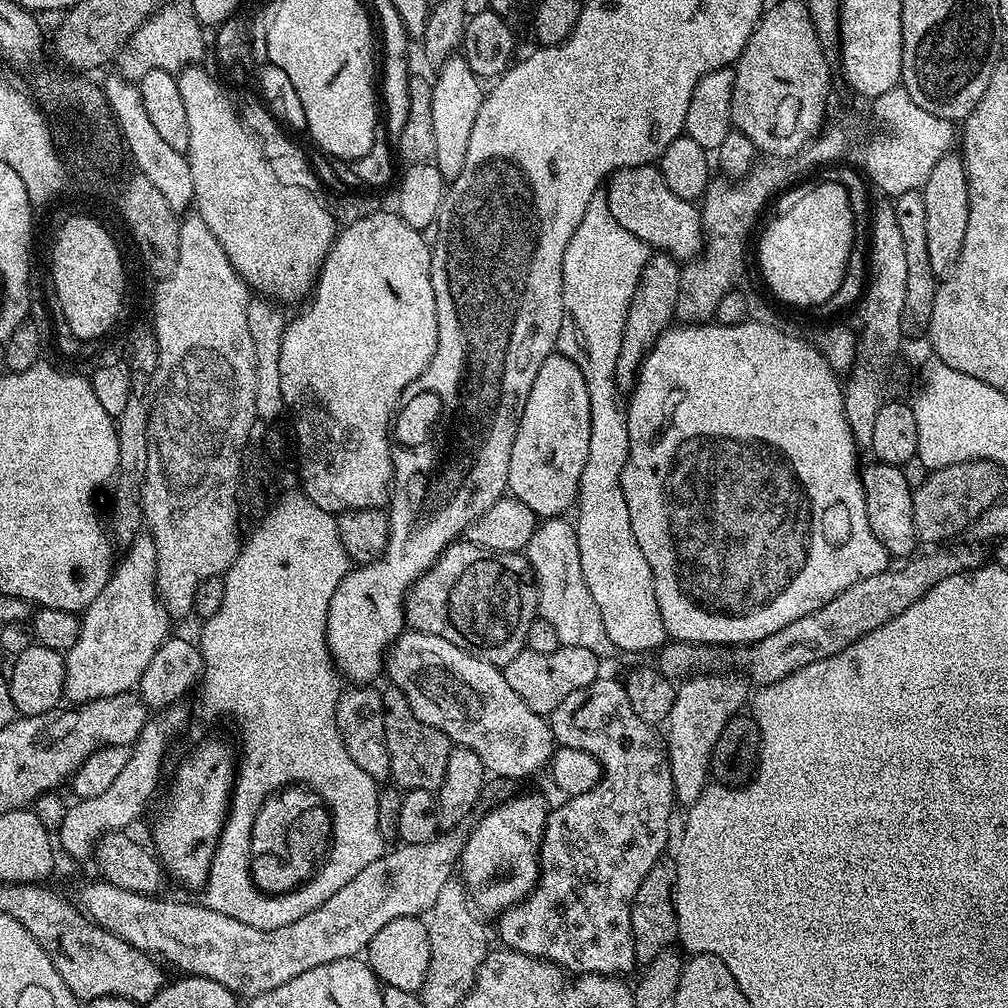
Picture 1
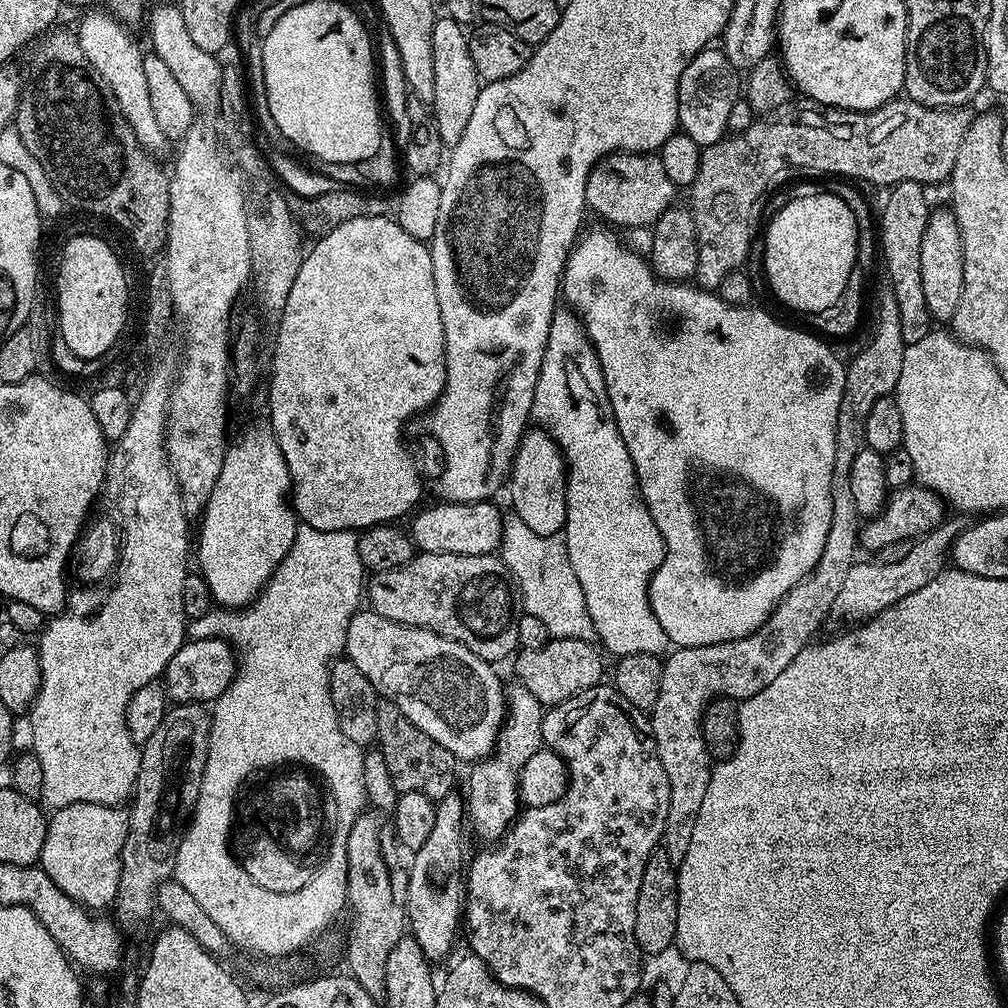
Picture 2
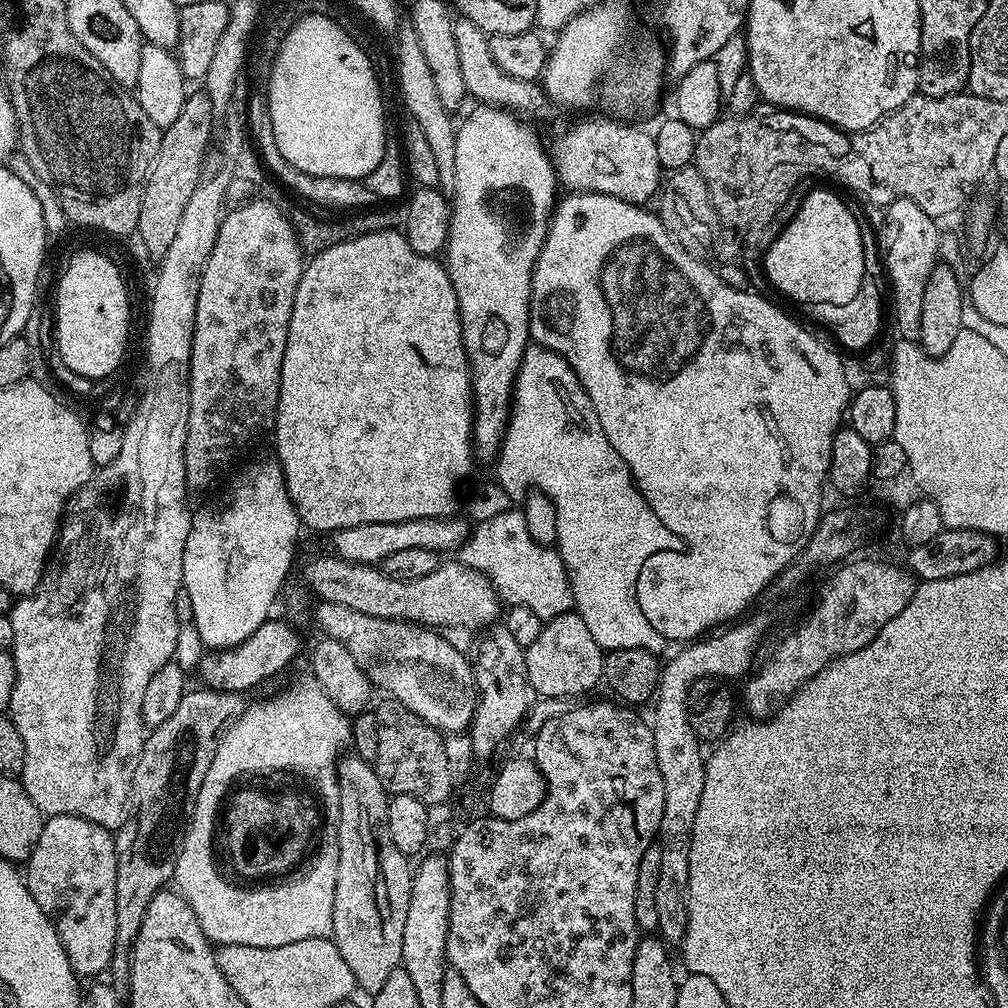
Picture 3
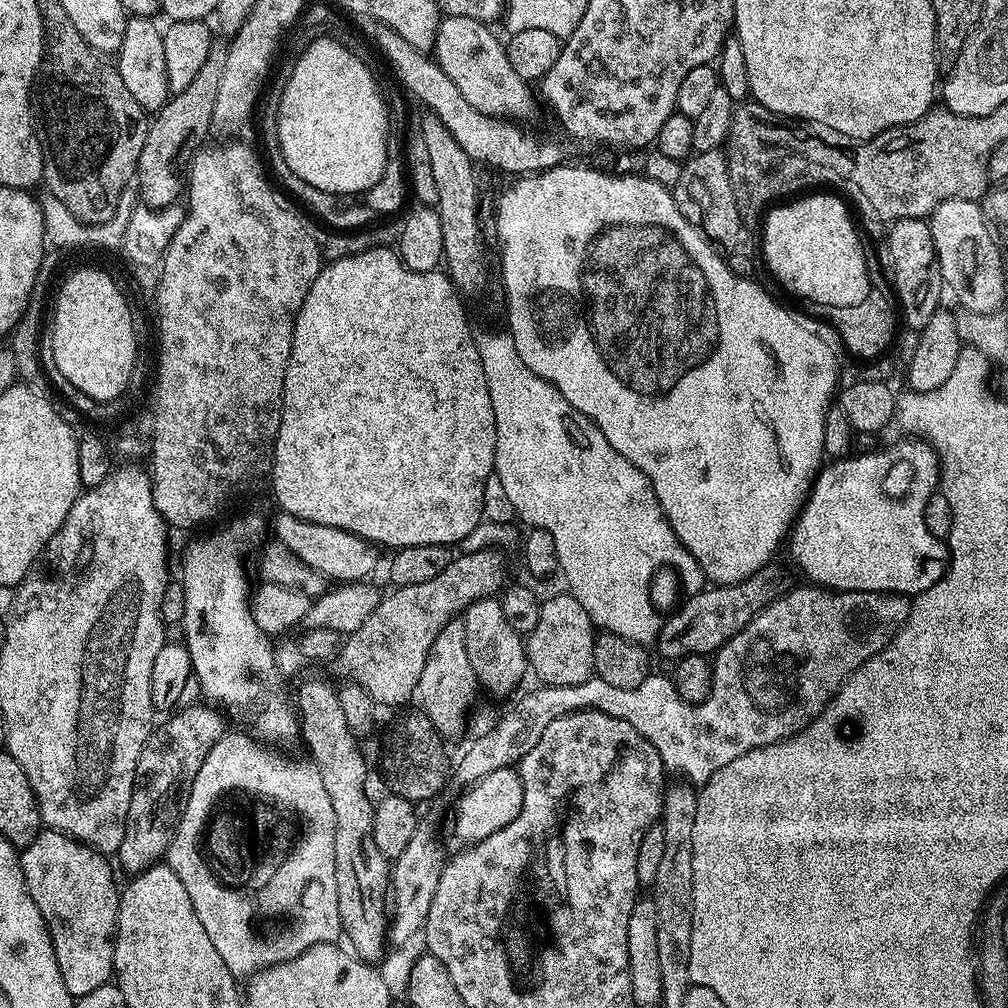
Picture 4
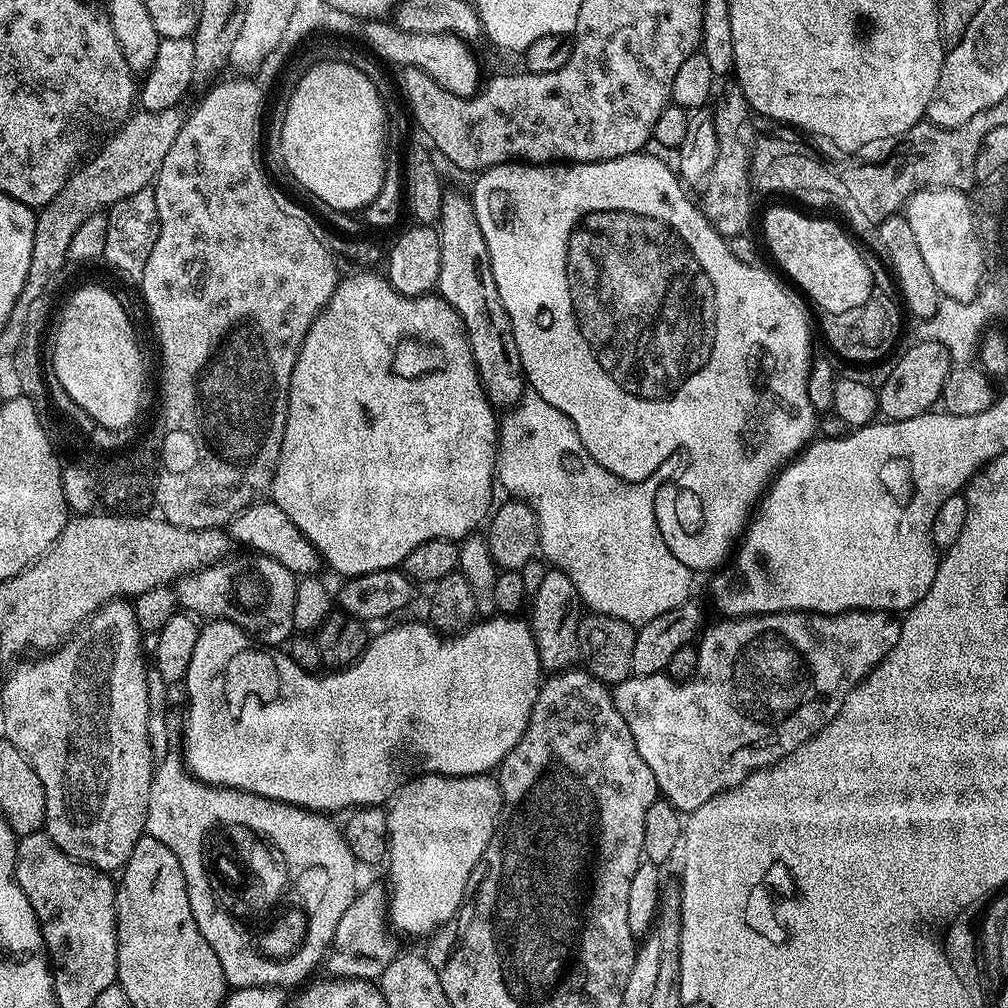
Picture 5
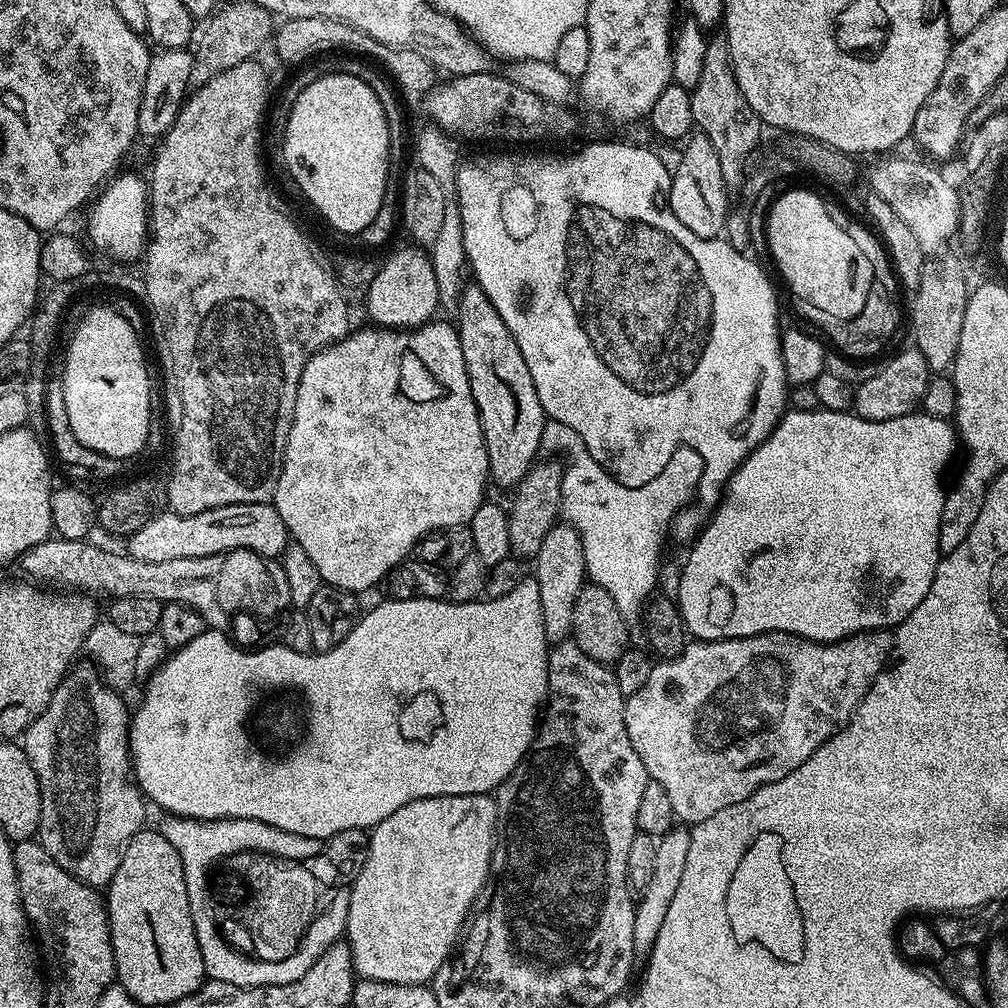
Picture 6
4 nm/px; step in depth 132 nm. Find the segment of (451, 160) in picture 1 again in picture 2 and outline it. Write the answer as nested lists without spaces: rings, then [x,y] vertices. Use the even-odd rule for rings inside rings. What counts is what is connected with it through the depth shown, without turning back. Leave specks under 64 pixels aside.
[[[444,14],[437,19],[434,26],[434,98],[430,101],[430,111],[438,138],[442,138],[446,146],[462,138],[482,87],[481,78],[474,70],[474,58],[470,58],[468,38],[465,25],[454,22],[454,18]]]

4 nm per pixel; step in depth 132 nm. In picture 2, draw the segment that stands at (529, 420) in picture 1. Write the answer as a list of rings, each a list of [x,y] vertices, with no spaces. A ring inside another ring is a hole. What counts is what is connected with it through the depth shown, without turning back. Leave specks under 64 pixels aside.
[[[543,430],[525,431],[520,439],[516,456],[512,460],[510,488],[512,484],[511,511],[534,534],[554,536],[563,533],[566,523],[566,490],[568,489],[568,470],[564,456],[556,441]]]

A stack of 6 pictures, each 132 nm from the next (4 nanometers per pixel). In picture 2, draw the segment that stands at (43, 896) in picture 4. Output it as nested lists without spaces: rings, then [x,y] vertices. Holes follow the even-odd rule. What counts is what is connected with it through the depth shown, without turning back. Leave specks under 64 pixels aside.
[[[75,804],[65,808],[57,808],[47,817],[48,829],[46,842],[42,842],[42,854],[38,866],[46,870],[50,882],[58,886],[71,898],[89,910],[104,910],[113,903],[120,881],[120,859],[122,846],[128,833],[128,812],[123,807],[110,804]]]

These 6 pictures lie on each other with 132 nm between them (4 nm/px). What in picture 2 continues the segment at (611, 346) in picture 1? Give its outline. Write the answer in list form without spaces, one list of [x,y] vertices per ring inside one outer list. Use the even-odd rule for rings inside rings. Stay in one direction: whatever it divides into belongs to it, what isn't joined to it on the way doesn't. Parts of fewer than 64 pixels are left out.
[[[557,311],[552,317],[542,370],[534,386],[531,415],[531,419],[535,423],[537,420],[540,423],[537,425],[556,441],[568,470],[566,523],[562,533],[566,550],[586,598],[586,609],[596,631],[595,639],[604,643],[603,651],[613,652],[616,658],[630,654],[663,657],[669,651],[670,641],[648,605],[648,583],[664,561],[664,539],[658,526],[654,526],[654,518],[640,493],[630,450],[626,450],[626,442],[622,434],[618,434],[596,351],[584,331],[581,317],[575,311],[567,311]]]

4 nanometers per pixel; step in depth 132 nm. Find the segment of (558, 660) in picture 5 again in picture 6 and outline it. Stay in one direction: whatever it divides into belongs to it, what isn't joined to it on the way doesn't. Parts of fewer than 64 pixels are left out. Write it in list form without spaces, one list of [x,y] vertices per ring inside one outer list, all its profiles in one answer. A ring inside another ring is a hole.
[[[567,522],[555,524],[542,541],[542,550],[538,550],[534,564],[538,594],[542,594],[542,610],[538,614],[538,622],[544,627],[544,636],[550,642],[567,640],[572,635],[574,602],[586,583],[584,551],[578,530]]]

